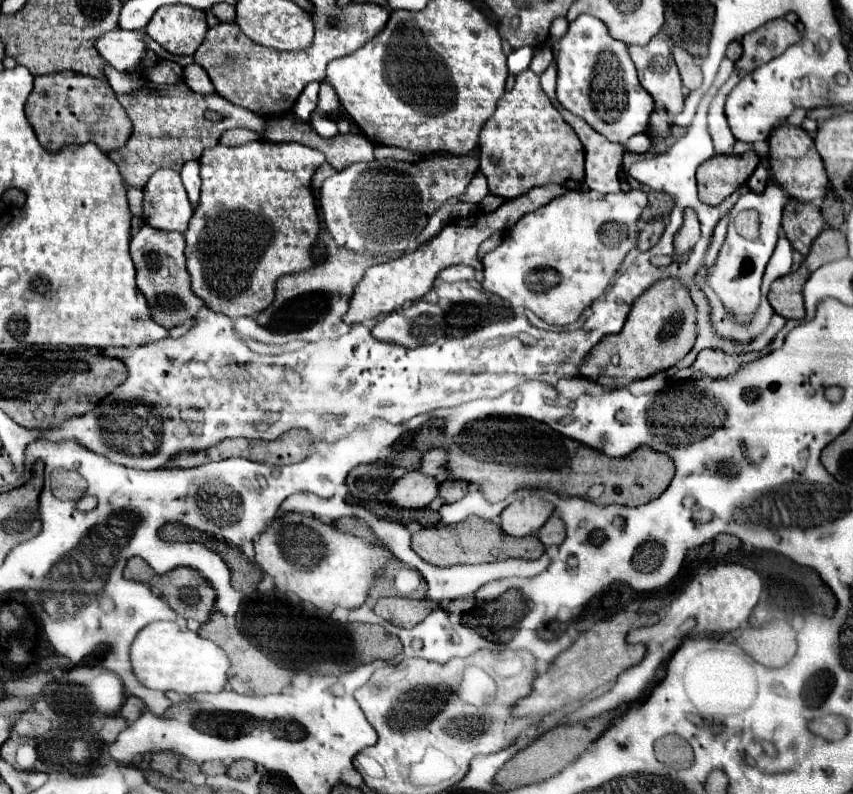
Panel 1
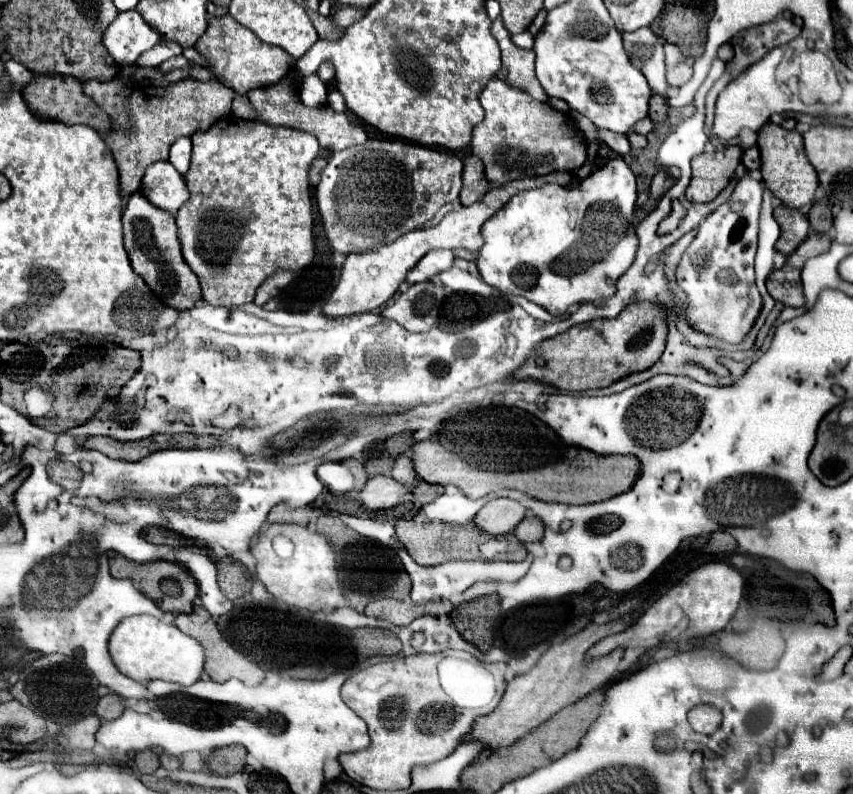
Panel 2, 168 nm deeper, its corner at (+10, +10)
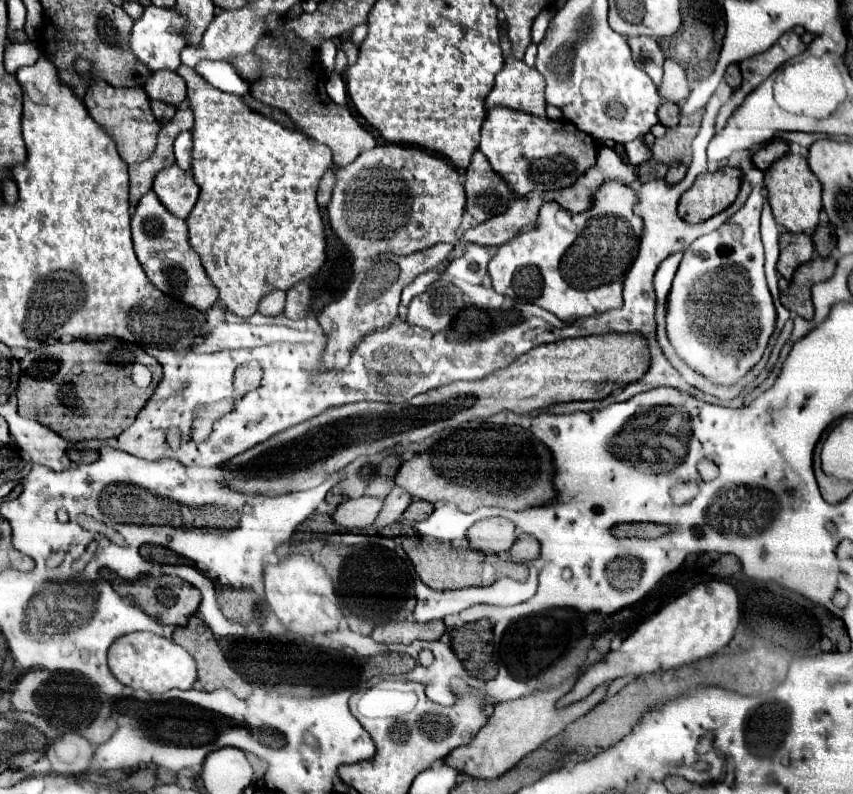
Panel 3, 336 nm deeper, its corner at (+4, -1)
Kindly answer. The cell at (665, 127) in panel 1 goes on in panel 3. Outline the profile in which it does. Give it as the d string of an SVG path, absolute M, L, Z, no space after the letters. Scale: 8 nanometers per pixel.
M662 102L662 106L658 108L660 124L664 124L666 128L678 126L678 116L680 116L680 108L674 102Z

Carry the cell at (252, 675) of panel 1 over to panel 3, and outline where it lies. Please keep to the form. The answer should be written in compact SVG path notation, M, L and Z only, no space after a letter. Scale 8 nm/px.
M190 616L188 624L182 626L182 628L174 628L174 634L172 634L172 640L182 646L184 650L190 652L190 656L196 660L196 666L198 666L198 682L202 684L202 688L206 692L212 692L214 688L228 688L232 690L238 698L248 698L252 694L252 684L244 682L232 668L230 664L226 662L218 642L214 640L214 634L208 630L208 626L204 626L204 622L200 622L196 616Z

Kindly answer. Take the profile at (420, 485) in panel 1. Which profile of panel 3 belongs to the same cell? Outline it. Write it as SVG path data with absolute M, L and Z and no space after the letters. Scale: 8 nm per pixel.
M362 496L356 500L346 500L342 502L336 512L332 514L334 522L346 530L352 528L366 528L372 526L378 512L382 508L382 500L378 498L370 498L370 496Z

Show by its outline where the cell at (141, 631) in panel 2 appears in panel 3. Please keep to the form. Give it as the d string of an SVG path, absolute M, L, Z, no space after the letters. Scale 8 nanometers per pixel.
M132 632L120 636L108 648L108 666L118 682L132 690L146 690L150 694L166 692L170 688L188 690L196 682L196 662L192 662L192 656L172 640L152 632Z

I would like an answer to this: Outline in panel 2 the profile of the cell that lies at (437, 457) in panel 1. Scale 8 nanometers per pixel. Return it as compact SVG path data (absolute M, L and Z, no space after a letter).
M406 451L406 453L402 453L398 459L396 459L396 463L394 463L394 469L392 469L392 473L390 473L394 479L398 479L398 481L402 481L402 483L406 483L406 485L412 485L412 483L416 483L416 471L414 471L414 467L412 467L412 457L410 457L410 453Z

